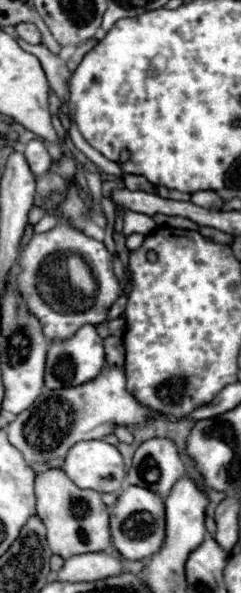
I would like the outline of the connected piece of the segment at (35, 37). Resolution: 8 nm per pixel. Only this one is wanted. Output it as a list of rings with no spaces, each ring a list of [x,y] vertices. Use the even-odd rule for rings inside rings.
[[[20,23],[20,25],[16,25],[16,31],[26,43],[32,43],[32,45],[42,43],[42,35],[36,29],[36,25],[32,25],[32,23]]]

